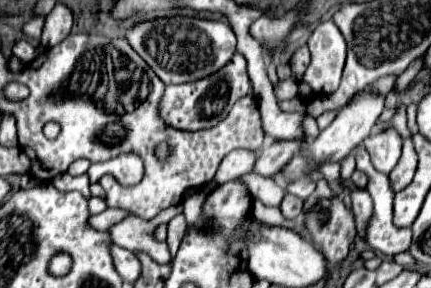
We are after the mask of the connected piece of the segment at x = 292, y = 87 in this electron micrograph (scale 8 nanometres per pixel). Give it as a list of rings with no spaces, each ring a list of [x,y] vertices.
[[[291,78],[280,81],[274,89],[275,96],[278,100],[291,100],[298,94],[298,83]]]

